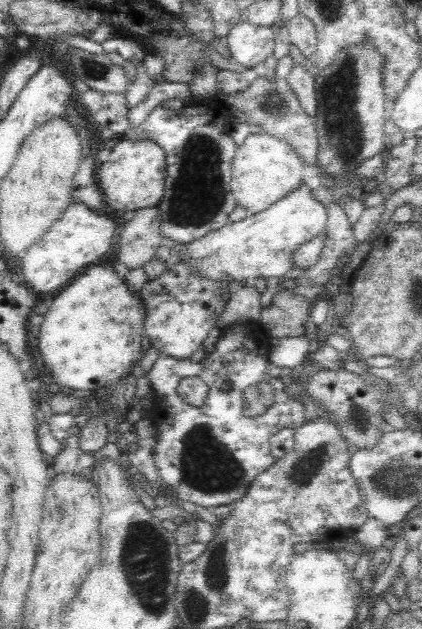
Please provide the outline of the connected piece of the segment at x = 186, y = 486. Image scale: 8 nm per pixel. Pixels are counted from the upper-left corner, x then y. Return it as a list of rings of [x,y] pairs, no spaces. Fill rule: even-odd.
[[[235,323],[221,330],[213,350],[209,350],[209,355],[200,362],[202,370],[184,374],[198,377],[207,384],[209,392],[203,406],[192,407],[170,398],[168,390],[177,392],[170,388],[172,378],[168,384],[152,389],[154,409],[150,419],[157,430],[153,459],[160,478],[180,500],[188,500],[204,508],[238,500],[246,492],[250,481],[274,464],[274,457],[270,454],[270,437],[278,430],[294,430],[305,423],[303,403],[288,398],[280,391],[280,385],[273,382],[266,372],[269,358],[266,354],[254,353],[258,344],[260,342],[252,338],[246,323]],[[266,382],[273,382],[279,390],[273,406],[262,416],[244,416],[244,390],[250,385]]]

